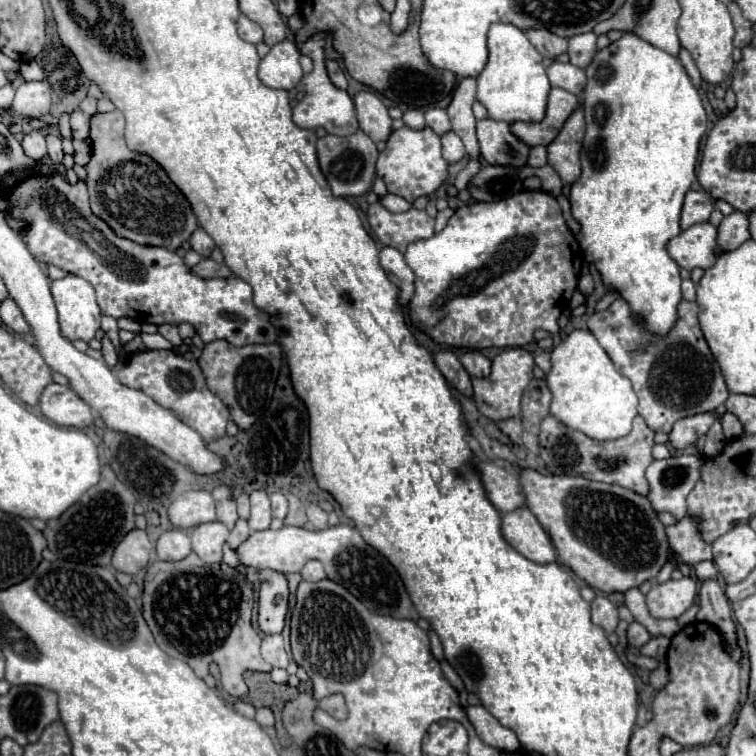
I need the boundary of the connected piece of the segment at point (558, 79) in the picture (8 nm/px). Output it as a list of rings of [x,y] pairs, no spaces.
[[[552,61],[546,69],[546,75],[552,83],[552,87],[560,87],[560,89],[566,89],[574,95],[580,95],[582,89],[584,89],[584,83],[586,83],[586,75],[582,69],[570,65],[570,63],[558,63],[558,61]]]

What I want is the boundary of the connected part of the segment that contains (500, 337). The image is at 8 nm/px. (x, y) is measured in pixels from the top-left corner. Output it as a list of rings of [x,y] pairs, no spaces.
[[[520,191],[494,203],[472,203],[456,209],[448,225],[432,239],[410,243],[404,259],[416,275],[410,319],[436,343],[450,347],[524,347],[536,329],[558,333],[558,317],[578,287],[582,249],[562,217],[558,201],[544,191]]]

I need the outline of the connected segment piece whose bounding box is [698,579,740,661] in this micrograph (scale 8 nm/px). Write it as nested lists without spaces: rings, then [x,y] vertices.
[[[706,579],[700,583],[700,605],[702,609],[698,611],[698,621],[708,621],[716,625],[726,641],[732,645],[732,659],[740,659],[740,649],[736,645],[736,627],[730,617],[730,601],[724,597],[724,591],[716,579]]]

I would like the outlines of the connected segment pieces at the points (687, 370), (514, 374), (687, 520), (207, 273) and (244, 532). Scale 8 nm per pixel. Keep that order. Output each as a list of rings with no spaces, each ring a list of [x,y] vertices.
[[[616,299],[606,311],[594,313],[586,325],[606,349],[616,369],[632,381],[638,395],[638,413],[646,419],[650,429],[670,433],[678,419],[714,411],[728,399],[730,391],[704,341],[698,325],[698,305],[694,301],[682,301],[678,305],[678,321],[666,335],[650,333],[644,327],[644,319],[634,315],[624,299]]]
[[[506,349],[492,361],[492,373],[488,377],[472,379],[472,401],[478,411],[492,421],[502,421],[520,415],[520,399],[528,383],[534,379],[534,359],[526,349]]]
[[[686,515],[676,525],[670,525],[668,543],[674,553],[688,565],[696,565],[704,559],[712,559],[712,545],[700,535],[700,519],[694,515]]]
[[[202,259],[198,265],[192,267],[192,273],[196,273],[202,279],[212,279],[212,277],[230,277],[232,271],[222,263],[216,263],[212,259]]]
[[[238,519],[236,521],[236,525],[234,525],[234,529],[230,531],[230,537],[228,537],[228,545],[232,547],[232,549],[236,549],[246,537],[250,535],[250,529],[248,529],[248,523],[244,521],[244,519]]]

